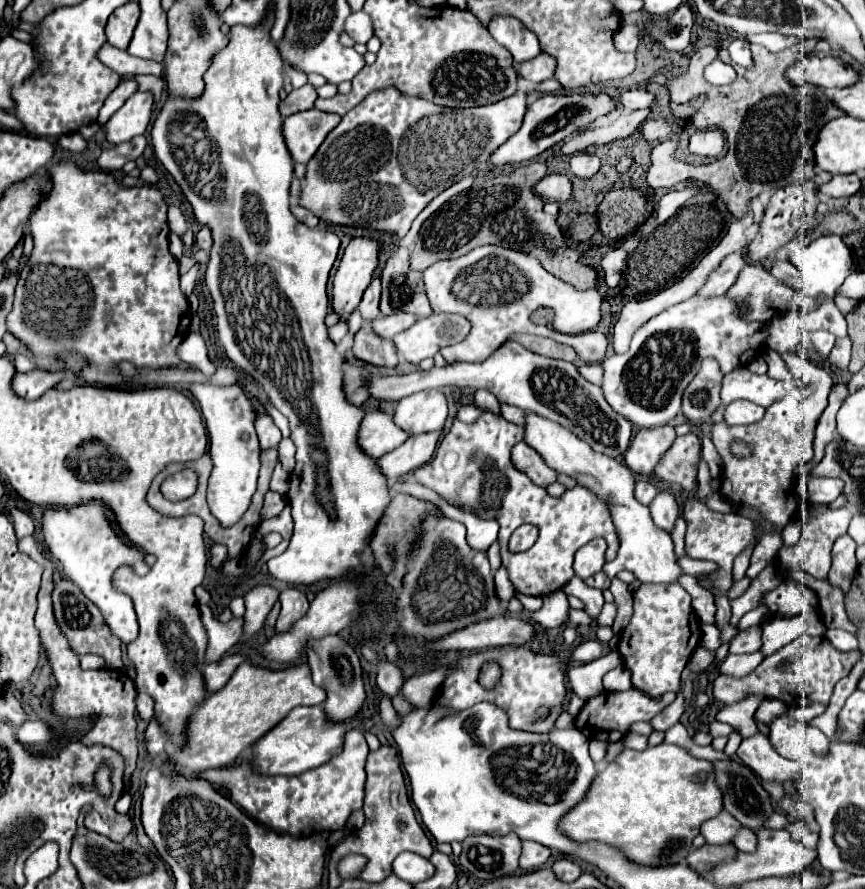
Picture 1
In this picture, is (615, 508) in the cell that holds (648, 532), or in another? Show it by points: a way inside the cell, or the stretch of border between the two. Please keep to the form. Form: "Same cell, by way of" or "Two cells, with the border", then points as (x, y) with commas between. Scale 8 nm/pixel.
Same cell, by way of (630, 520)

